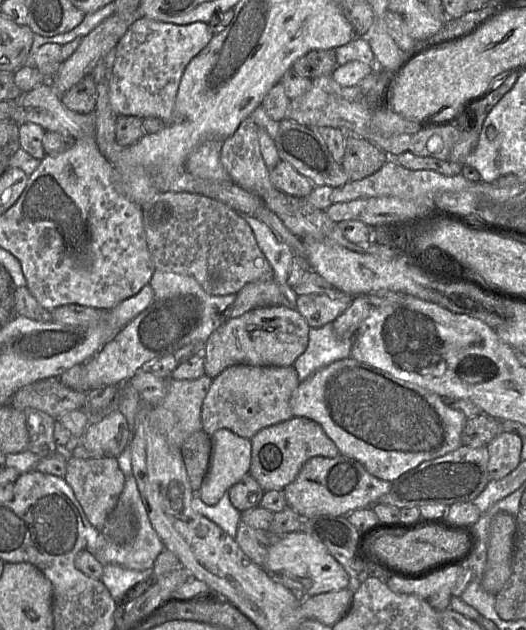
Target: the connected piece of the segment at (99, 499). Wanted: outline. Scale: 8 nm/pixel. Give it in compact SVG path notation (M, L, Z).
M68 456L64 479L73 490L91 525L102 532L125 485L126 476L119 467L118 458L80 458Z

